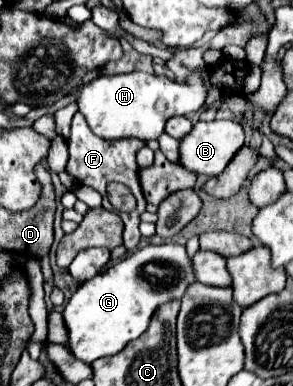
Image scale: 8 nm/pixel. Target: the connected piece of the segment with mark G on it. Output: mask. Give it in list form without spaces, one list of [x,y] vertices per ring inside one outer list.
[[[165,243],[159,247],[147,245],[145,249],[135,251],[103,271],[103,275],[79,285],[79,289],[71,295],[63,309],[63,321],[69,337],[67,351],[83,363],[115,355],[125,347],[125,343],[137,339],[145,331],[153,311],[161,303],[181,299],[185,287],[193,281],[191,259],[187,257],[185,247]]]

